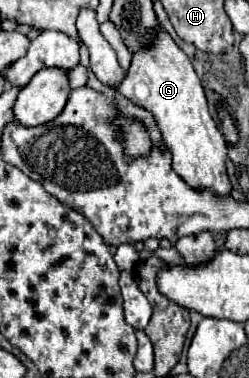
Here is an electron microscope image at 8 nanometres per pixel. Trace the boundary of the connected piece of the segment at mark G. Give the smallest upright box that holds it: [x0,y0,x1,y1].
[115,30,231,196]

